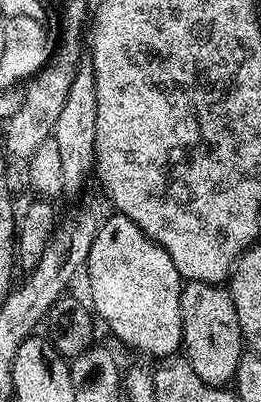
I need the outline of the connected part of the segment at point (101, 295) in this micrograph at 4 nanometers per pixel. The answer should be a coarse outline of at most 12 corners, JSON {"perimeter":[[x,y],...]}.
{"perimeter":[[112,212],[86,261],[91,309],[159,360],[181,349],[182,279]]}

